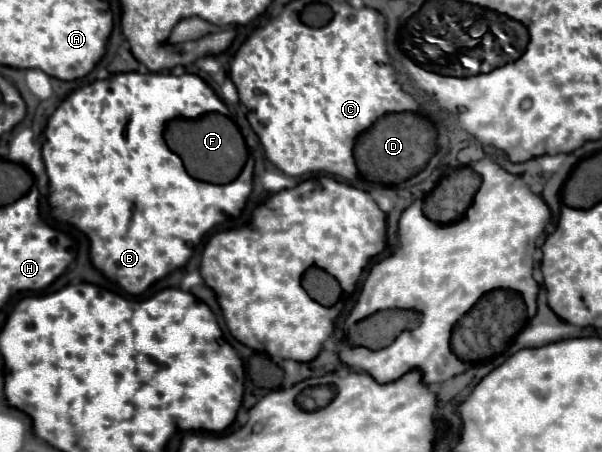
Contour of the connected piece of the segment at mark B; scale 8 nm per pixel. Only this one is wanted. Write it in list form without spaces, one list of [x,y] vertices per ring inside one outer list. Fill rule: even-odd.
[[[149,72],[145,75],[141,73],[115,73],[109,79],[103,81],[93,81],[89,85],[85,85],[83,89],[75,91],[71,97],[67,97],[55,111],[53,115],[47,119],[47,141],[41,147],[41,155],[43,155],[43,163],[45,163],[45,171],[49,177],[49,205],[51,205],[51,213],[55,219],[77,227],[87,239],[89,239],[89,257],[95,269],[99,269],[109,281],[117,283],[119,287],[123,287],[129,295],[140,295],[157,279],[165,277],[167,273],[171,273],[177,267],[183,267],[193,248],[198,245],[205,233],[215,227],[217,223],[223,223],[227,217],[235,217],[241,213],[251,189],[247,189],[247,173],[243,173],[243,177],[239,177],[239,181],[231,181],[231,185],[203,185],[203,181],[191,181],[191,177],[187,177],[187,173],[183,173],[183,163],[179,161],[179,157],[175,157],[175,153],[169,151],[169,148],[164,140],[163,132],[165,123],[176,118],[197,118],[208,112],[229,113],[229,109],[225,107],[225,103],[215,95],[213,89],[209,89],[209,85],[191,73],[175,76],[172,74],[161,74]],[[139,217],[143,217],[143,221],[151,221],[151,235],[143,235],[139,231]]]

